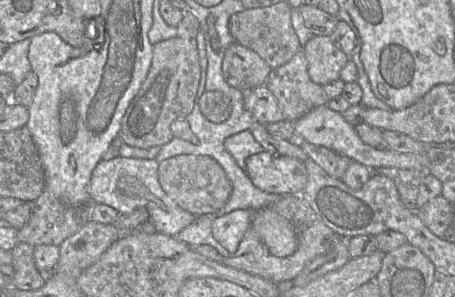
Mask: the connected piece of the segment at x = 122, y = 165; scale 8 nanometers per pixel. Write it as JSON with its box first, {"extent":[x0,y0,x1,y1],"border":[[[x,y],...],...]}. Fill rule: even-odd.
{"extent":[90,156,197,236],"border":[[[117,156],[110,160],[100,160],[90,179],[91,200],[113,207],[120,214],[130,213],[138,208],[148,210],[148,222],[159,232],[177,236],[190,225],[197,216],[181,208],[163,190],[158,179],[159,163],[155,158],[139,159]]]}

